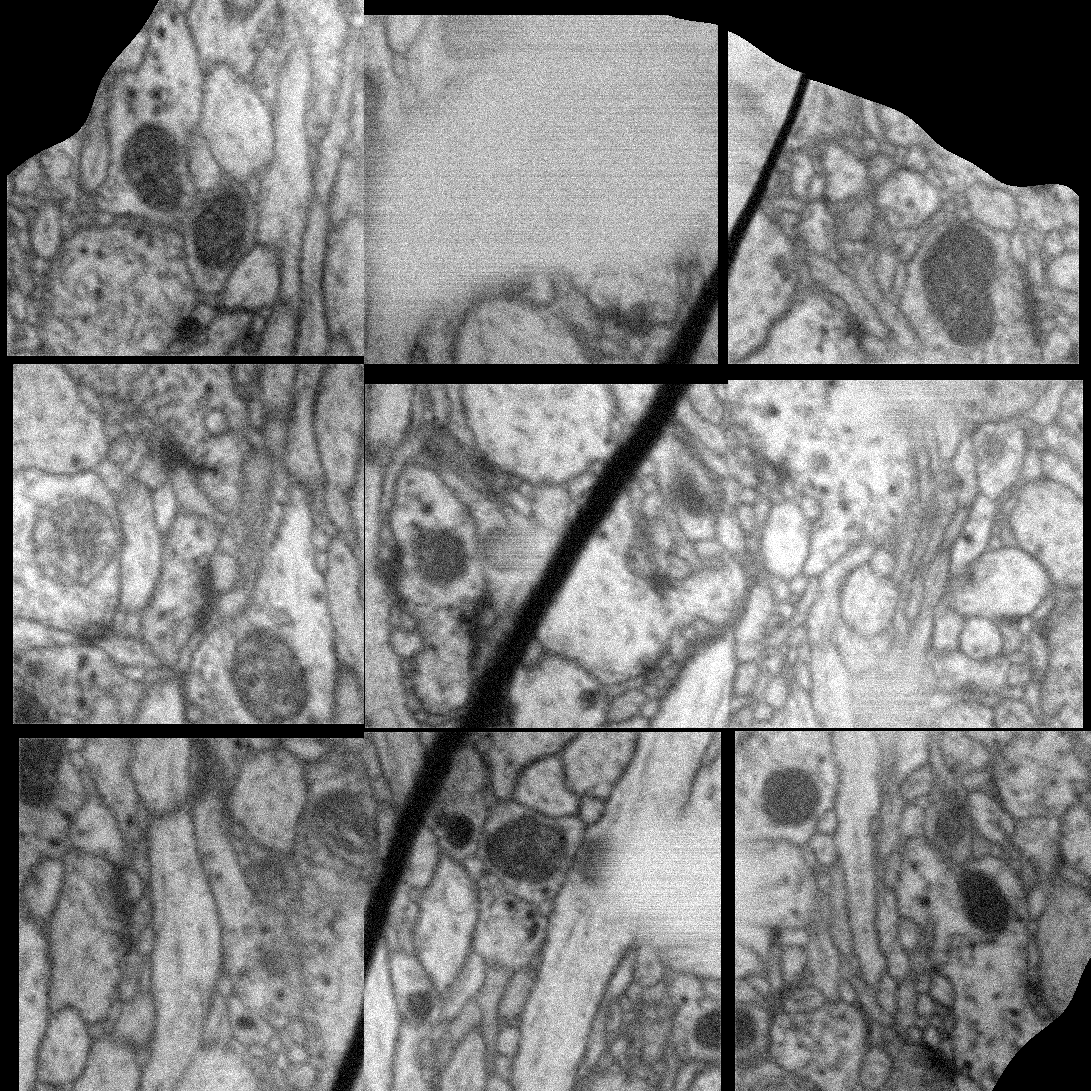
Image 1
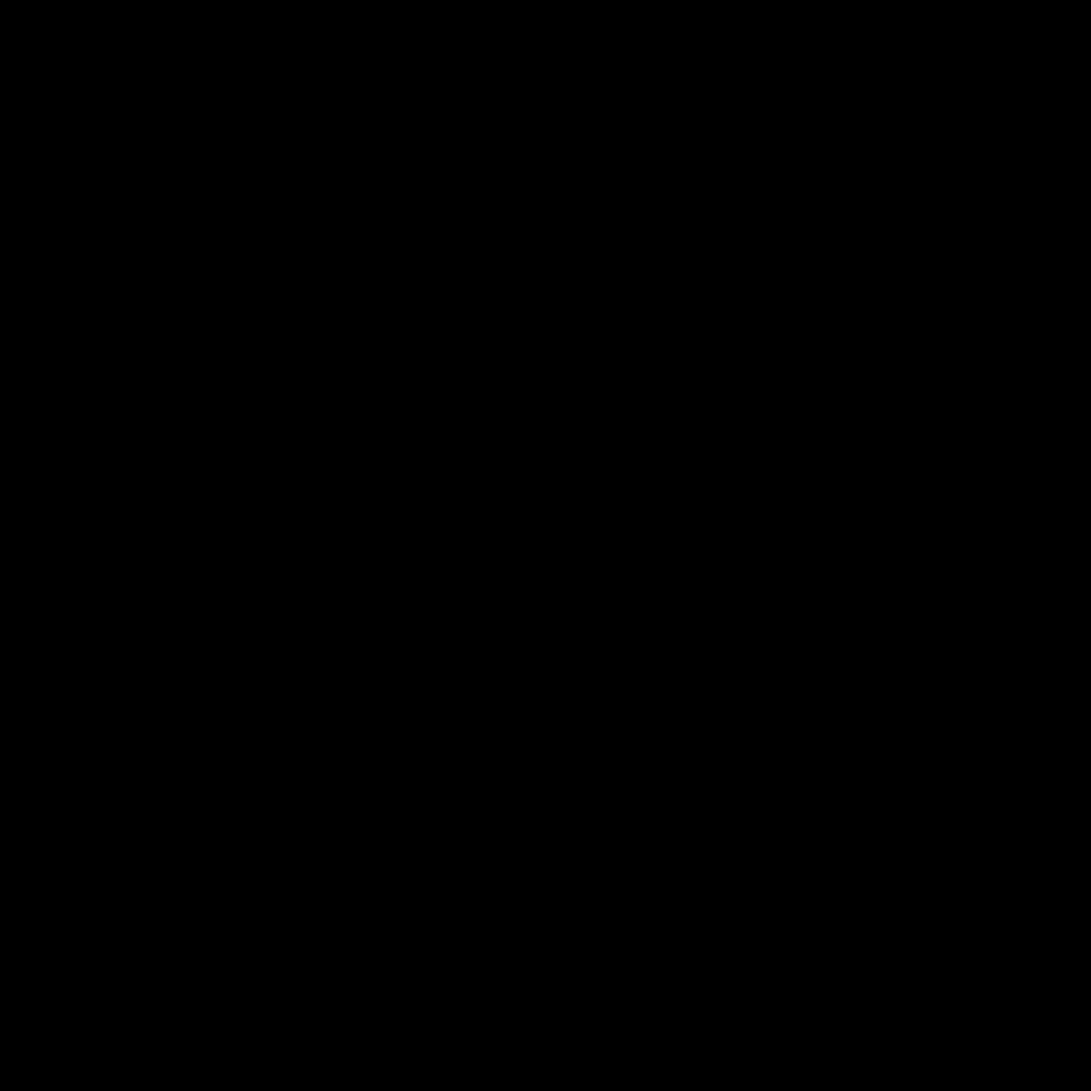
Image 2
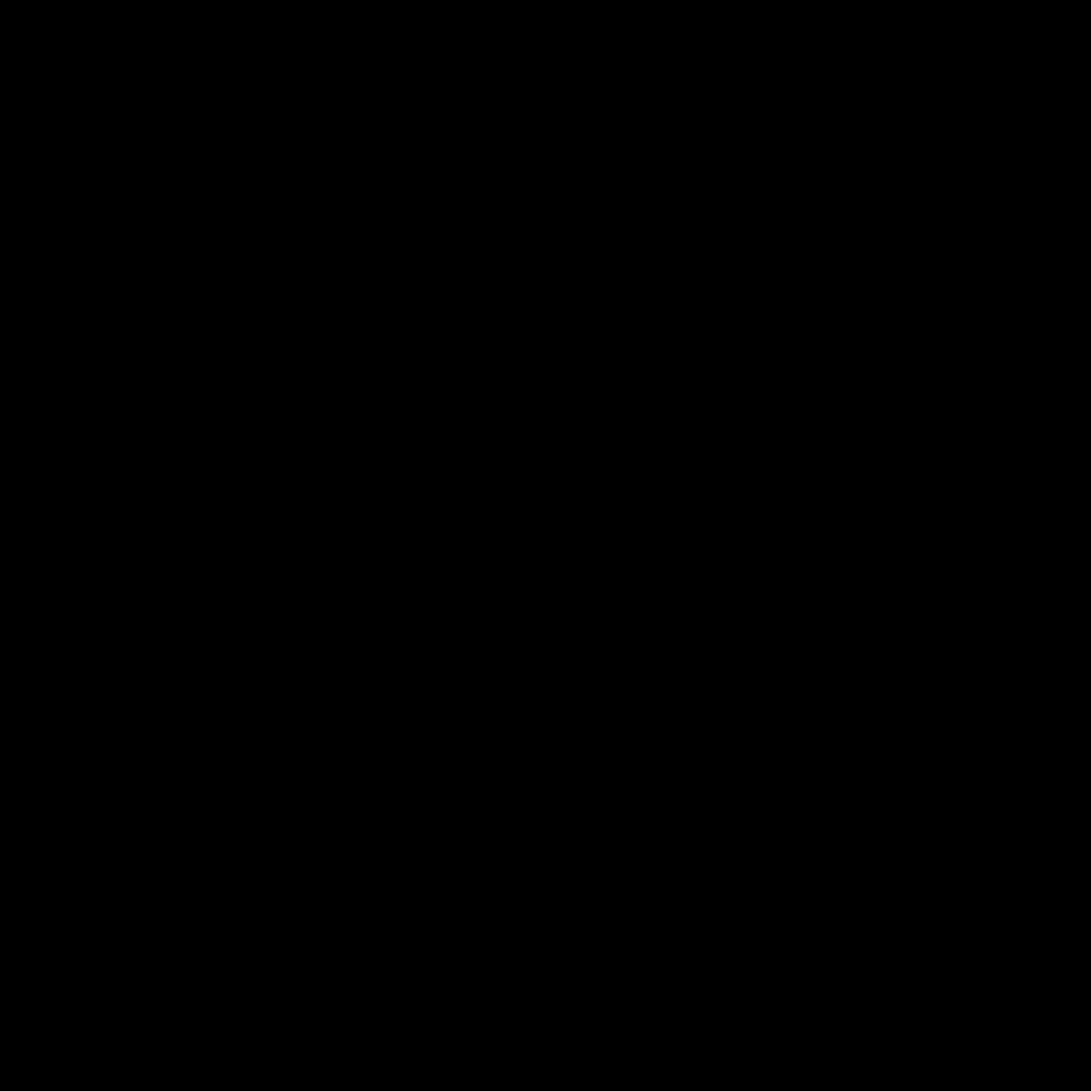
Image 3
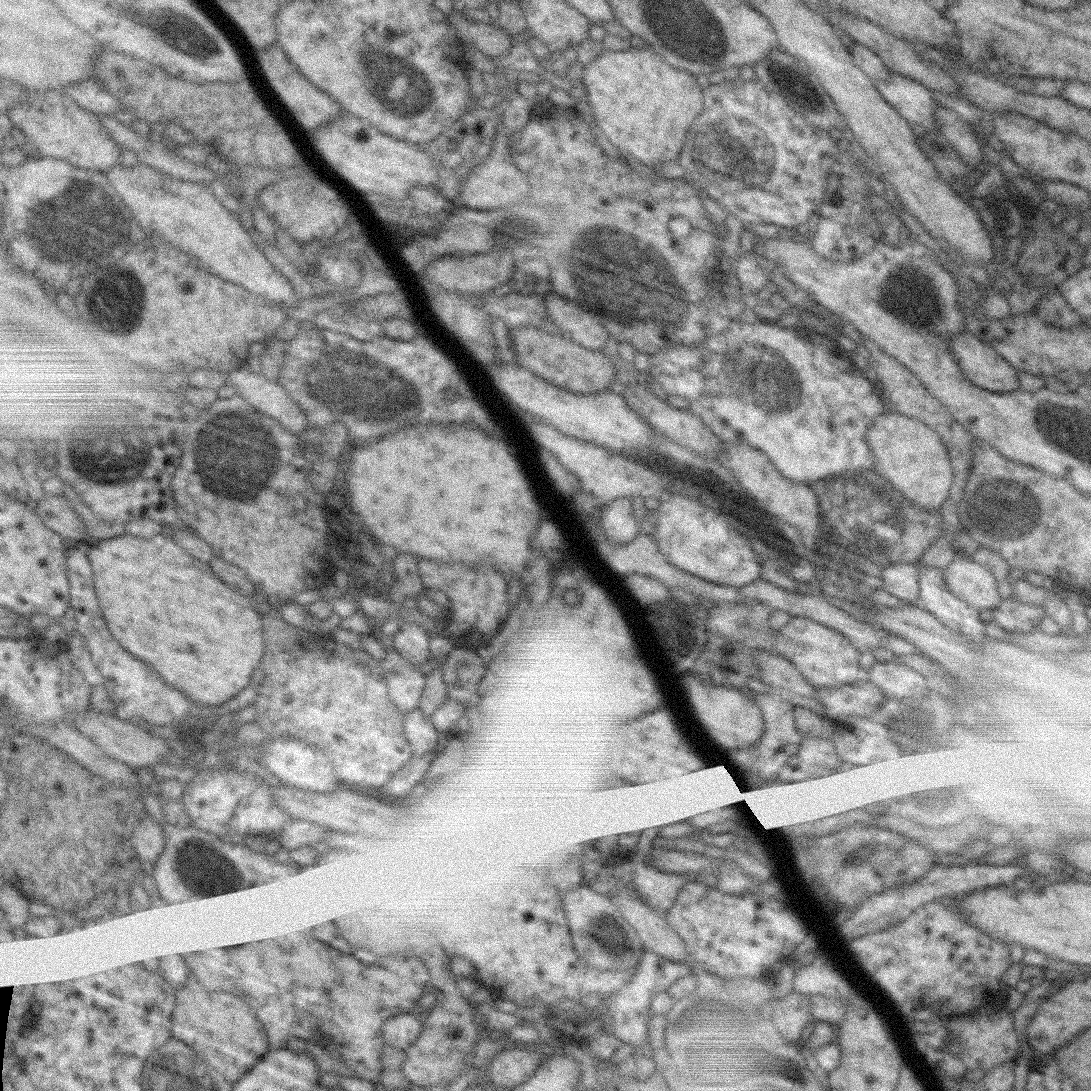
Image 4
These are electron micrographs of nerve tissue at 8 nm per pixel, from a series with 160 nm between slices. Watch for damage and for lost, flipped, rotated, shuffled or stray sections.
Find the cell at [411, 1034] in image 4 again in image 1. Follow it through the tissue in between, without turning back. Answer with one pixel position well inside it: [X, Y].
[980, 641]

